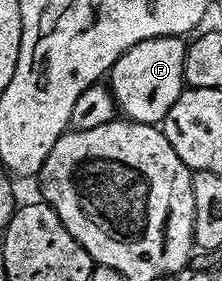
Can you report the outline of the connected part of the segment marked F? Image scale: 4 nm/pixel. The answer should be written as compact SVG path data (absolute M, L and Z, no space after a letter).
M156 35L154 39L131 45L110 69L107 86L116 108L134 123L162 124L171 106L186 90L183 65L186 40L180 35Z

